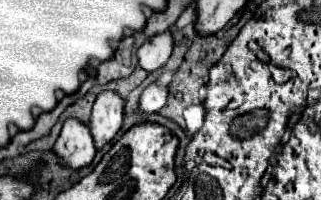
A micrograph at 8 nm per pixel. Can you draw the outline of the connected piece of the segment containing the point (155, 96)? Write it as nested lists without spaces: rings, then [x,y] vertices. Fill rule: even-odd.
[[[158,83],[148,85],[140,97],[140,111],[144,111],[144,113],[160,111],[168,101],[168,93],[170,93],[168,85],[158,85]]]

